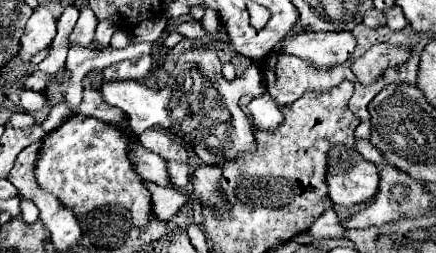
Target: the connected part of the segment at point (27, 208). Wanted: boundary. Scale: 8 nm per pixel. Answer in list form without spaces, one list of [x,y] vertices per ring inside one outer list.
[[[21,198],[20,208],[23,220],[29,224],[35,222],[35,217],[39,217],[38,208],[30,200]]]

